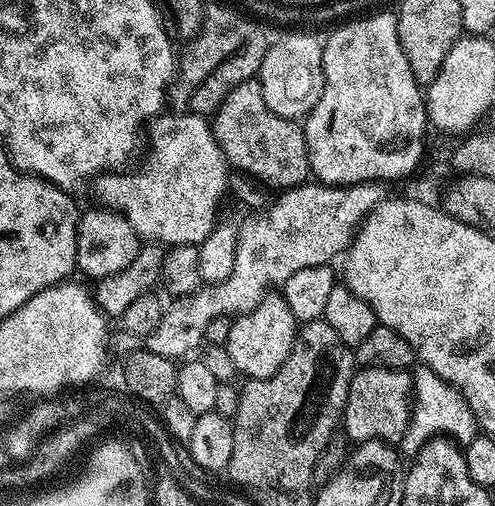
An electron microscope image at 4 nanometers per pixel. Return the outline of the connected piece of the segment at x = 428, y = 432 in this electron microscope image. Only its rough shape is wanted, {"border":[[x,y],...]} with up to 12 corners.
{"border":[[428,366],[413,370],[411,419],[397,444],[414,456],[442,437],[466,448],[475,417]]}

